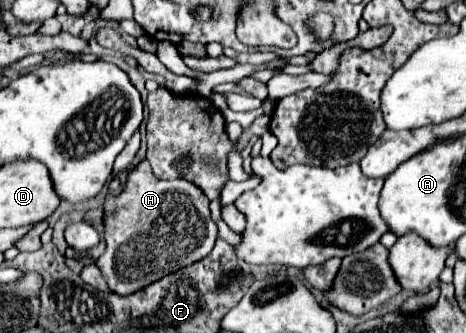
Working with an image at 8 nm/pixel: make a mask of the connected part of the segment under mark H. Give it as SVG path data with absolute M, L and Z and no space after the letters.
M142 160L138 166L134 166L128 172L128 180L124 184L124 190L118 196L108 194L104 202L104 240L106 250L96 260L96 266L102 270L102 276L106 278L106 284L116 294L134 294L136 290L142 290L144 286L150 286L152 282L190 266L192 262L200 262L200 258L206 258L212 252L212 246L218 238L218 228L210 218L210 200L206 194L196 188L188 180L160 180L152 174L148 160Z

